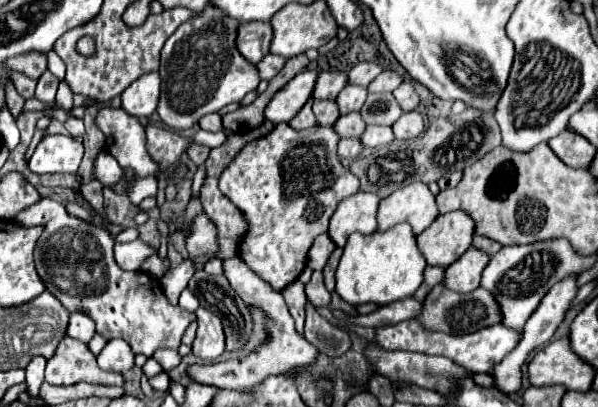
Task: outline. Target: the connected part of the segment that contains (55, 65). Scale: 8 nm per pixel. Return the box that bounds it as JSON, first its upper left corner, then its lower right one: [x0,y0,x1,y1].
[47,51,65,81]

